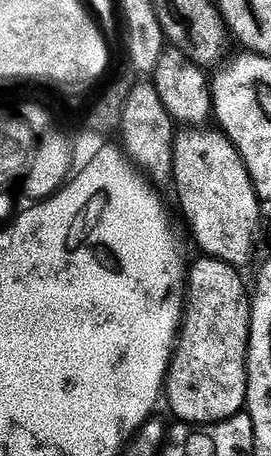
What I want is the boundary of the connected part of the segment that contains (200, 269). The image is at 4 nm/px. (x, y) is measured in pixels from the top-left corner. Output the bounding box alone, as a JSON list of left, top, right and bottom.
[166,255,253,425]

